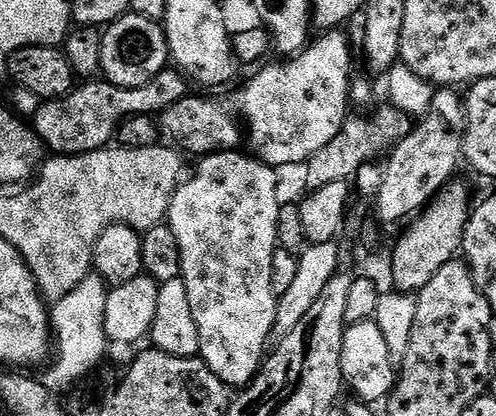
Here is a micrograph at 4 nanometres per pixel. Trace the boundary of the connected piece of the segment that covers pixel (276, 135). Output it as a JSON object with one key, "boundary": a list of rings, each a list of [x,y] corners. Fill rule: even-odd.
{"boundary":[[[342,30],[324,31],[312,38],[307,46],[299,52],[284,58],[283,63],[275,63],[264,71],[259,71],[240,91],[227,95],[224,99],[202,99],[194,93],[188,94],[177,105],[160,111],[157,116],[159,138],[180,153],[188,156],[202,157],[214,155],[224,149],[239,149],[243,143],[243,127],[248,131],[247,139],[251,142],[250,150],[270,167],[282,169],[294,163],[306,164],[313,153],[321,153],[337,133],[341,133],[343,120],[349,115],[349,98],[351,92],[351,43],[343,36]]]}

